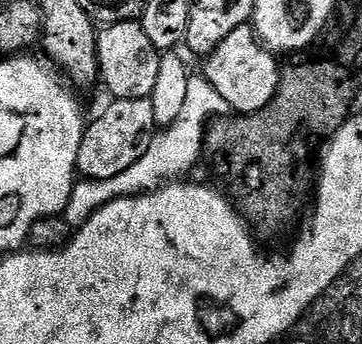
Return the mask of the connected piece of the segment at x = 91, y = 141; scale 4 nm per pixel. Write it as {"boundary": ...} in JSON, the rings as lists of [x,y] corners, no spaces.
{"boundary":[[[115,99],[92,123],[90,120],[86,124],[81,149],[77,149],[78,174],[84,179],[117,177],[129,165],[137,165],[156,138],[157,124],[150,99]]]}

